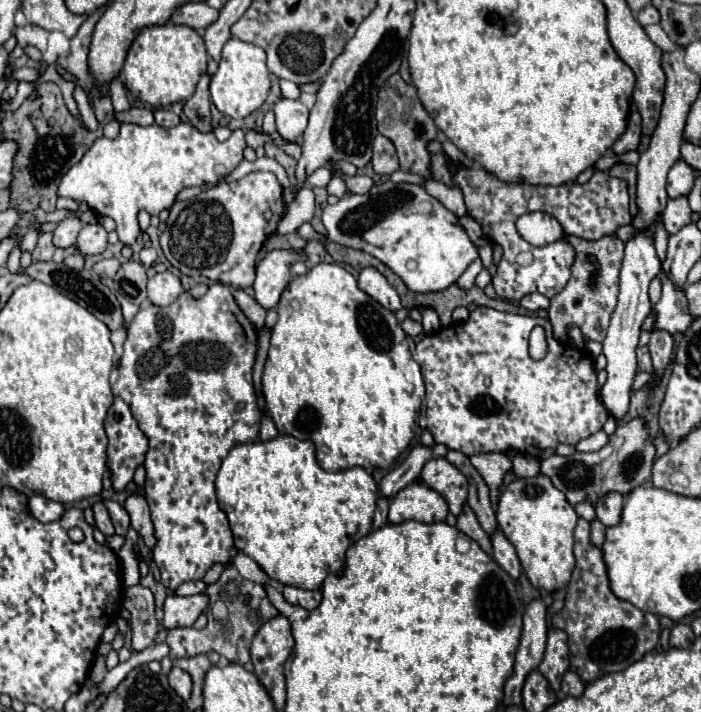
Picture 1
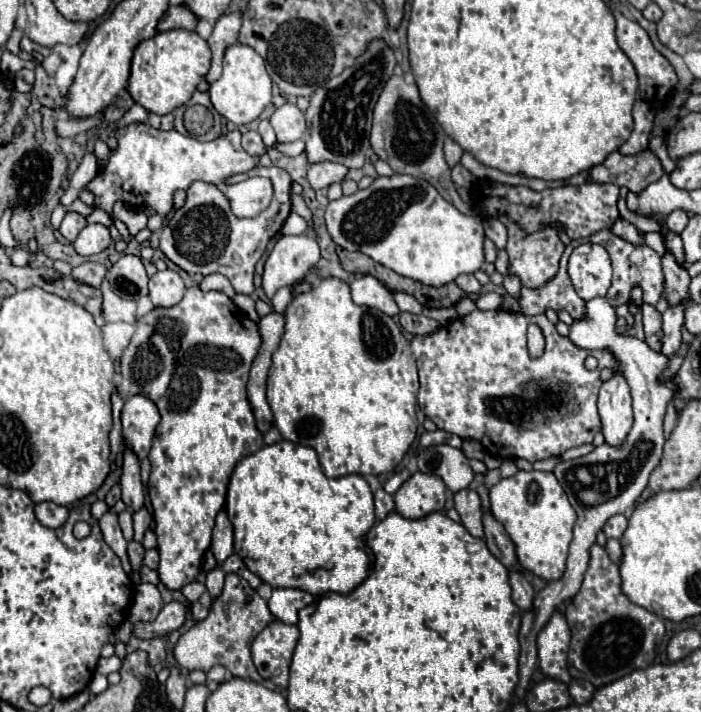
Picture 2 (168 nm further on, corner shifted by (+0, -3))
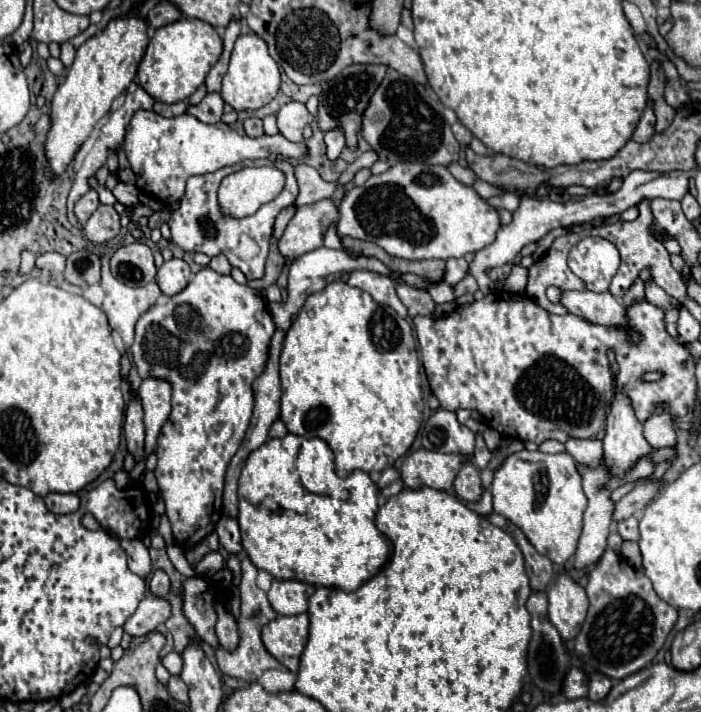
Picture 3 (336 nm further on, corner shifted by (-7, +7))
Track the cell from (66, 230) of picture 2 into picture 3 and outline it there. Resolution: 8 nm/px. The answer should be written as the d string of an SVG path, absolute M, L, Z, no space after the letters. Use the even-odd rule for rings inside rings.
M89 190L77 204L75 204L75 216L79 218L81 224L85 224L89 220L89 216L97 210L99 206L99 196L97 190Z

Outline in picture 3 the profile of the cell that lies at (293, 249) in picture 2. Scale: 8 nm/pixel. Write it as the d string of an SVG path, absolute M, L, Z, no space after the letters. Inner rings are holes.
M319 204L297 206L295 216L289 220L283 238L279 240L279 250L287 260L311 252L323 246L325 228L321 222Z

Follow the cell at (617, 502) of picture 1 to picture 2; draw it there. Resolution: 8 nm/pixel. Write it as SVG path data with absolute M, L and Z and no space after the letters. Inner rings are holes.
M624 514L612 516L612 518L604 524L604 534L606 534L606 538L620 538L620 534L624 534L624 530L626 530L626 524L628 524L628 520L626 520Z

